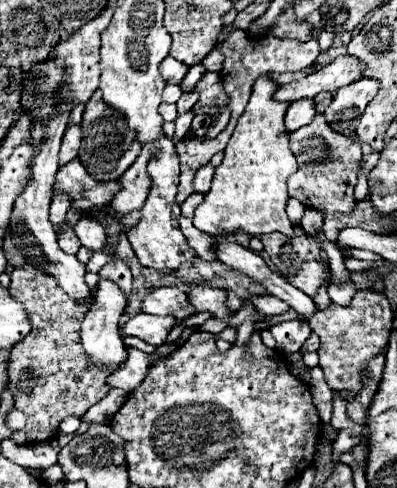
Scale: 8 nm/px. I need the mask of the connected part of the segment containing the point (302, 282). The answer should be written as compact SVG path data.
M308 261L302 265L300 273L294 275L292 279L288 279L294 287L298 287L300 291L304 291L308 297L316 297L318 289L328 283L332 285L332 273L328 271L328 267L324 263L318 261Z

